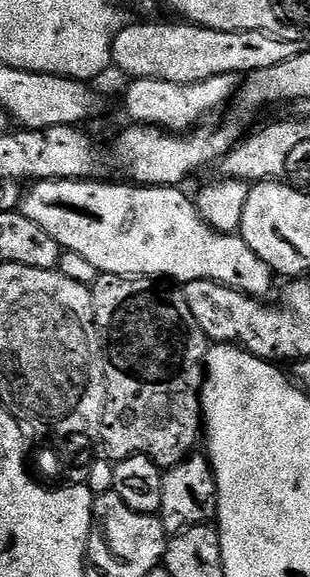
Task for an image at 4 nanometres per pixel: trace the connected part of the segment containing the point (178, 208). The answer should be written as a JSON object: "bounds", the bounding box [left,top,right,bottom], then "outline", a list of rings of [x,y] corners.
{"bounds":[20,179,276,300],"outline":[[[49,179],[43,183],[35,182],[33,186],[23,194],[20,204],[21,214],[28,216],[32,221],[36,221],[36,225],[40,225],[40,229],[44,229],[44,233],[48,233],[48,237],[52,237],[52,241],[56,241],[66,251],[78,253],[80,256],[84,257],[84,259],[87,260],[89,264],[94,265],[95,269],[101,274],[128,275],[131,277],[161,277],[163,280],[177,281],[182,285],[191,283],[192,281],[207,279],[208,281],[216,281],[220,285],[224,285],[230,289],[236,289],[240,293],[250,295],[254,299],[265,300],[267,298],[266,294],[273,289],[274,282],[276,282],[276,276],[274,272],[271,271],[269,265],[264,261],[260,261],[260,257],[256,257],[256,253],[252,253],[252,249],[248,249],[248,245],[242,240],[241,234],[217,231],[208,226],[200,217],[198,206],[194,204],[194,200],[189,194],[186,196],[185,193],[182,192],[182,189],[178,187],[144,187],[141,185],[131,185],[126,181],[121,181],[122,183],[106,182],[110,181]]]}

